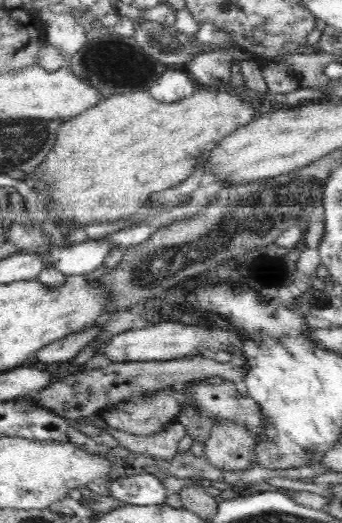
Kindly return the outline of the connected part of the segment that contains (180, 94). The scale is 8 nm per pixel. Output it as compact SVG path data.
M177 67L173 71L163 73L161 81L155 81L155 85L151 87L150 94L156 102L174 105L190 98L195 93L197 85L198 83L184 68Z

